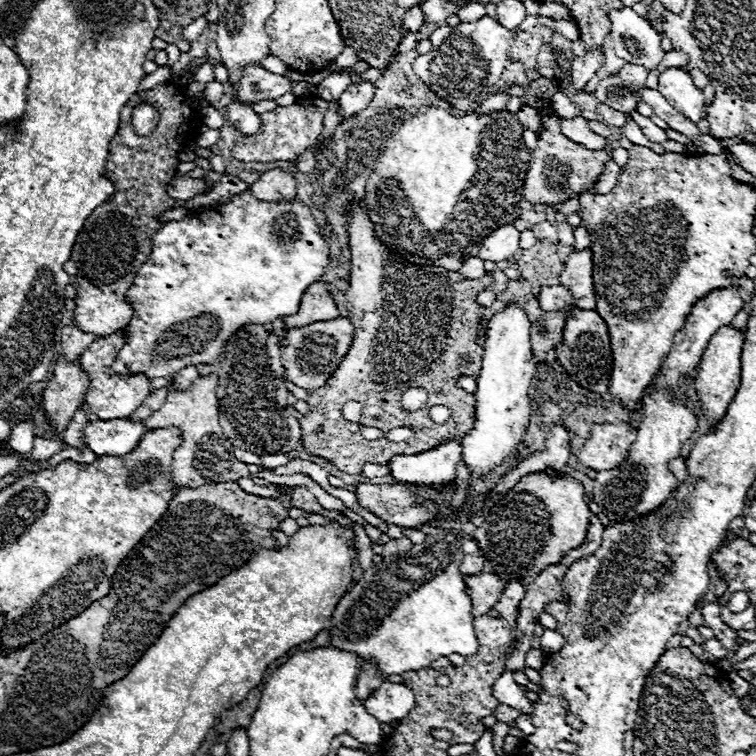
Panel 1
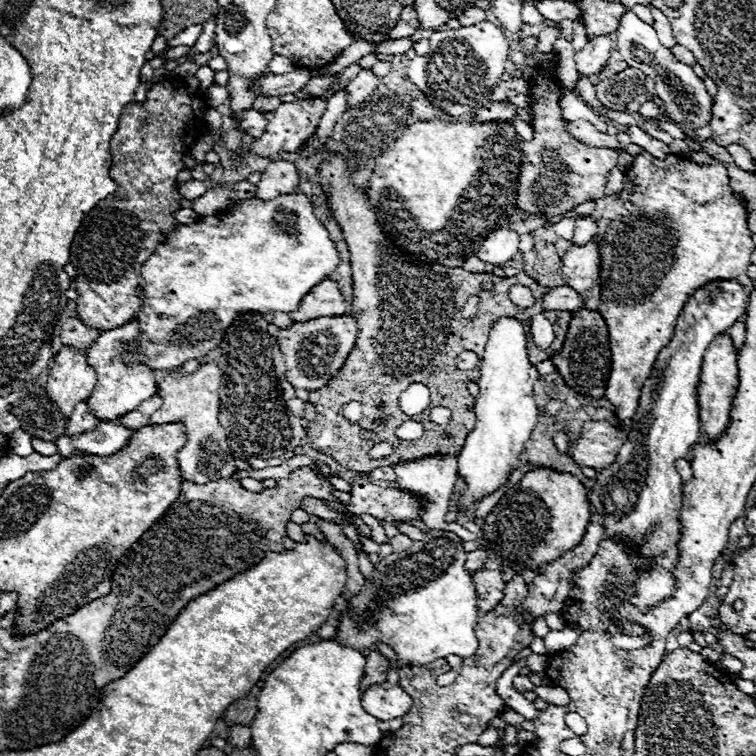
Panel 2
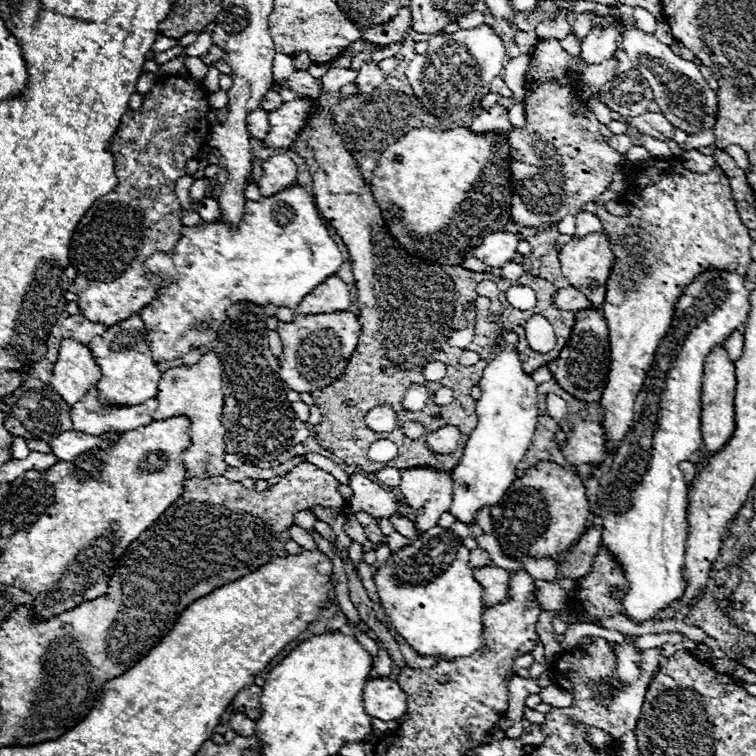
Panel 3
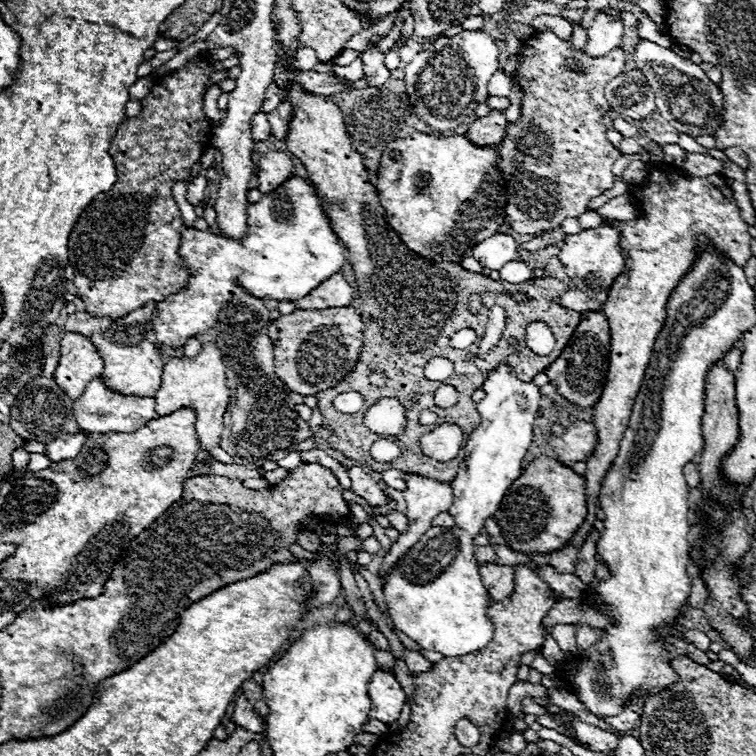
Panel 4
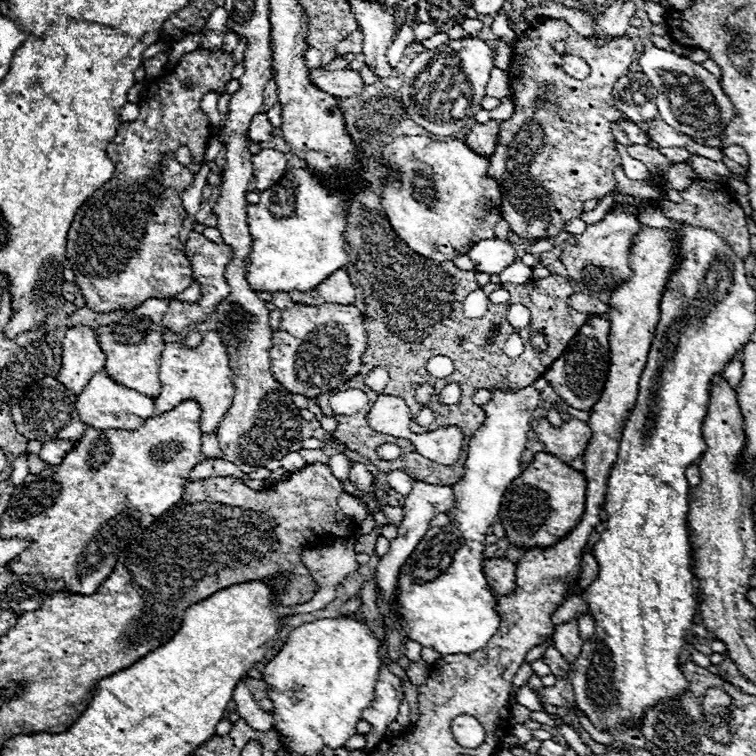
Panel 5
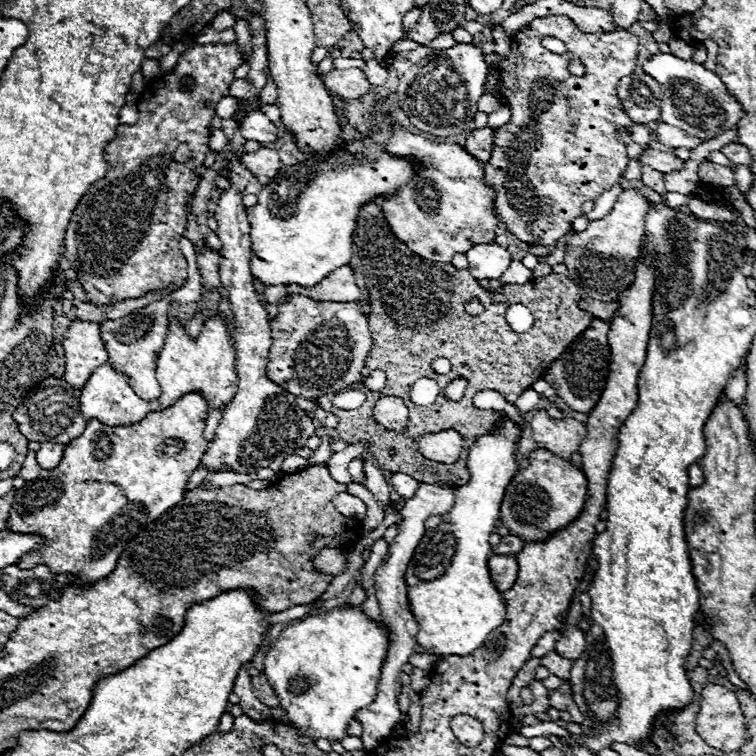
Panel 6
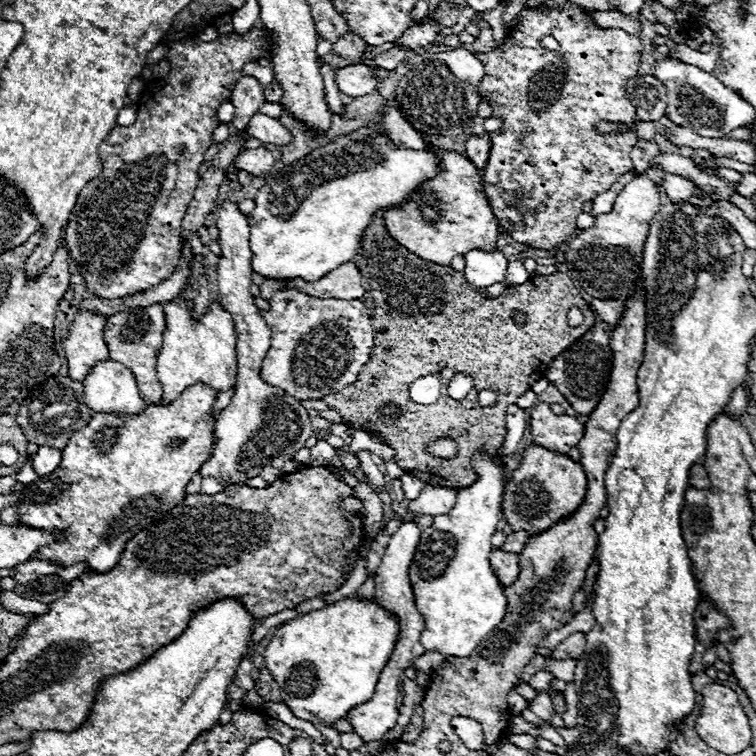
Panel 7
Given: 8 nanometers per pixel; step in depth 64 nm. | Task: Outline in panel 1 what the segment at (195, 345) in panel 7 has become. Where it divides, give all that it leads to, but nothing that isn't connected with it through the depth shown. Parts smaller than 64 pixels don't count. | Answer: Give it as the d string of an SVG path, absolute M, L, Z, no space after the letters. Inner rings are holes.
M198 376L194 384L186 392L170 390L166 396L166 404L150 416L144 426L148 430L178 426L182 432L182 444L174 452L174 466L172 466L172 480L180 486L204 486L210 482L236 482L242 476L248 476L248 468L240 460L232 460L232 444L224 438L222 428L218 424L218 398L216 398L218 376Z

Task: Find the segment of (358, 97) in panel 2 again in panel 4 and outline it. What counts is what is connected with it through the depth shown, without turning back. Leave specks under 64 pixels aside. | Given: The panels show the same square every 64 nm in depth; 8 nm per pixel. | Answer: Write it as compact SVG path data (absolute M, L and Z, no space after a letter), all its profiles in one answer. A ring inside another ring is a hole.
M378 42L368 44L368 48L362 52L364 62L364 74L368 78L368 86L382 86L390 78L390 70L384 66L384 52L376 48Z

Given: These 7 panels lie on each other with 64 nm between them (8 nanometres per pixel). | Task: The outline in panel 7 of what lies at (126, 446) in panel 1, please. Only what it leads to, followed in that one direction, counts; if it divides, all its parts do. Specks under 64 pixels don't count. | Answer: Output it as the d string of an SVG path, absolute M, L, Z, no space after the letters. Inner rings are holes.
M40 446L38 448L38 454L34 456L32 460L32 468L38 476L46 476L50 472L54 472L58 466L60 466L60 456L62 452L60 450L54 450L50 446Z

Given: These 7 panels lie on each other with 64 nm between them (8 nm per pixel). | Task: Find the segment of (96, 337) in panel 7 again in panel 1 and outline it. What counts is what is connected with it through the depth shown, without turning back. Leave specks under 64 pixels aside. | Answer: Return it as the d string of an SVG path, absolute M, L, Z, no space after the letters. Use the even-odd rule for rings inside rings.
M58 356L48 386L44 390L44 408L48 422L52 424L58 440L66 430L66 424L82 404L90 386L90 378L80 368L80 362L66 362L64 356Z

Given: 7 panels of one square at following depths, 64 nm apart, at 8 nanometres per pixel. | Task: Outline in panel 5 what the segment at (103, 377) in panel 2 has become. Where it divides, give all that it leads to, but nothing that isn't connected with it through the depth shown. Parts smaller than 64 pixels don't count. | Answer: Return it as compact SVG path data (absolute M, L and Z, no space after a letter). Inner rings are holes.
M150 298L142 306L134 308L130 314L126 314L120 322L102 326L96 330L98 342L106 354L106 372L120 384L142 392L144 396L156 398L160 392L160 380L158 380L158 368L160 368L160 356L164 350L164 336L162 336L162 316L166 314L166 298Z

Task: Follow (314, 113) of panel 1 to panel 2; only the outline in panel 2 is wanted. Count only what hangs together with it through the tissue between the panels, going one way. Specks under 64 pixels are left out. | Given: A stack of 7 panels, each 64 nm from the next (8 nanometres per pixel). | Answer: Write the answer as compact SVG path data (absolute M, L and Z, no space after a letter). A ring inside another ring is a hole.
M304 98L304 100L294 100L294 102L284 102L276 110L266 112L266 132L254 140L250 146L250 154L258 154L264 158L270 158L278 152L300 152L302 144L316 132L318 122L326 110L326 102L320 98Z

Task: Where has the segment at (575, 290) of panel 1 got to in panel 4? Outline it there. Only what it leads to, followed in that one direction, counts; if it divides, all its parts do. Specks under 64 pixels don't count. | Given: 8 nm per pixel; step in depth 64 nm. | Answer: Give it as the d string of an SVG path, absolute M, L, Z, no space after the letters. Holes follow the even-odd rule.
M604 222L598 228L584 230L582 234L566 236L562 250L558 254L558 258L564 266L564 272L572 278L576 288L598 302L604 302L608 298L608 292L614 284L614 278L620 276L622 272L626 272L622 248L620 248L620 236L622 236L622 232L616 224Z

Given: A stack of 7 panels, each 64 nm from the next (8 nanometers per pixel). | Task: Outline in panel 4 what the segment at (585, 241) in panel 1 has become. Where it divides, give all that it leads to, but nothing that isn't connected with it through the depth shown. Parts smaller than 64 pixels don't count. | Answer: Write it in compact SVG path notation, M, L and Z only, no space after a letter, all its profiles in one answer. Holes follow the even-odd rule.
M586 210L582 216L578 216L578 220L580 220L580 224L582 224L584 230L596 228L596 226L602 224L602 216L596 210Z

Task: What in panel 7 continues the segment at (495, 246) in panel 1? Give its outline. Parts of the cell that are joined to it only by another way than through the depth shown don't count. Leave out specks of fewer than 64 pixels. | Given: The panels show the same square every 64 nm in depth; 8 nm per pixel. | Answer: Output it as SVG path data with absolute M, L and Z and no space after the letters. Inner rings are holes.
M472 250L464 258L466 258L464 276L466 280L470 280L470 284L474 284L474 288L482 290L496 282L504 282L508 260L500 250L496 252Z

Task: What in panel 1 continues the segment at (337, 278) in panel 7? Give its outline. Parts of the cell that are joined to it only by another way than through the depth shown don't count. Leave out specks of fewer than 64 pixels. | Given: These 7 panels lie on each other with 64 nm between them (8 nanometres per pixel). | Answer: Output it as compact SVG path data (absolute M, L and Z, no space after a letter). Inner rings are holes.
M318 282L318 284L312 284L306 290L306 294L302 296L300 310L294 316L284 318L284 322L288 328L292 328L292 326L298 328L298 326L306 326L306 324L312 324L318 320L332 320L338 316L340 316L340 312L338 312L338 306L336 306L328 286L324 282Z

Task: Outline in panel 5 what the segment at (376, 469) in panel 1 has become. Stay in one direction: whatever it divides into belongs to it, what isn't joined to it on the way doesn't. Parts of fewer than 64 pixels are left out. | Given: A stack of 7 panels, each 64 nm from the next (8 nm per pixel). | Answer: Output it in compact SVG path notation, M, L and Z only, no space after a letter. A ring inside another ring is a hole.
M402 470L390 472L390 474L386 476L386 482L388 482L388 486L390 486L392 490L396 490L396 492L402 494L402 496L408 496L408 494L410 494L410 488L414 486L414 480L412 480L406 472L402 472Z

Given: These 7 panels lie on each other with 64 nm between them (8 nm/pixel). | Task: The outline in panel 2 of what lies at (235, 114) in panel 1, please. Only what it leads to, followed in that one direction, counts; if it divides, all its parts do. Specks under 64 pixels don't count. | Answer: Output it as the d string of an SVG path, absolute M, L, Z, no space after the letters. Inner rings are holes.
M248 110L248 112L244 112L240 124L242 124L242 130L244 130L246 134L254 136L254 138L262 136L262 132L266 130L266 118L264 118L264 114L258 112L258 110Z

